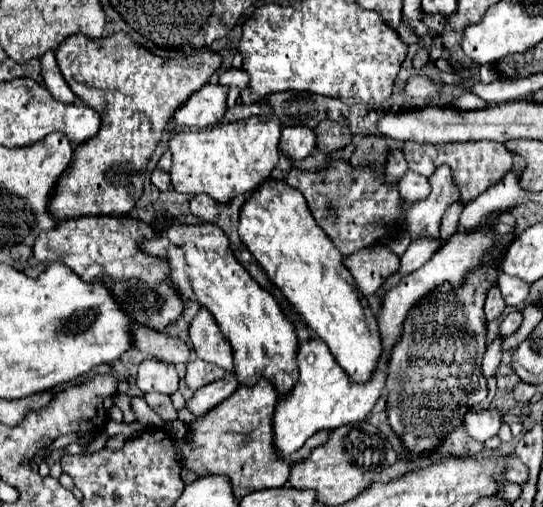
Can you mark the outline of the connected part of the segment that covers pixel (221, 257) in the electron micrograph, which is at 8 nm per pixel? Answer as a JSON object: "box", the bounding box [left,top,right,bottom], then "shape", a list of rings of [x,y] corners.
{"box":[144,224,300,398],"shape":[[[216,224],[172,226],[158,234],[156,242],[144,242],[144,248],[152,256],[168,258],[170,278],[176,290],[210,310],[232,344],[236,380],[242,386],[254,386],[258,380],[268,380],[280,398],[288,398],[298,378],[296,352],[300,342],[292,322],[284,316],[274,296],[260,288],[236,260],[228,236]]]}

